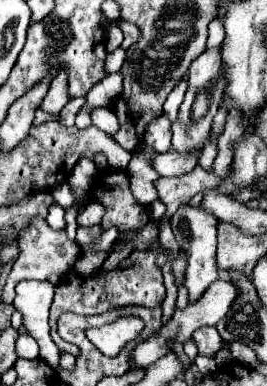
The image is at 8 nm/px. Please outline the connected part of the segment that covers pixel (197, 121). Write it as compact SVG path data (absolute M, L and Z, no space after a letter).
M213 47L213 49L205 49L191 63L189 87L179 107L179 117L177 121L173 121L173 149L175 151L187 153L207 139L213 117L221 105L221 97L225 97L225 81L221 81L221 47Z

